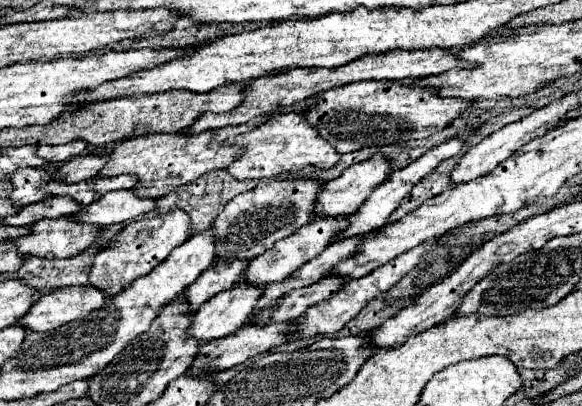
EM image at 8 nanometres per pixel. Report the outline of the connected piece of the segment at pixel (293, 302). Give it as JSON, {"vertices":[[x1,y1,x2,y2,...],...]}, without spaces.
{"vertices":[[331,275,327,279,321,279,321,283,303,287,301,291,291,291,289,295,285,295,285,299,281,299,281,307,277,307,273,315,259,315,257,321,261,325,291,321,297,315,303,315,311,305,329,299,333,293,337,293,339,287,343,287,343,283,345,283,343,279,337,279,335,275]]}

